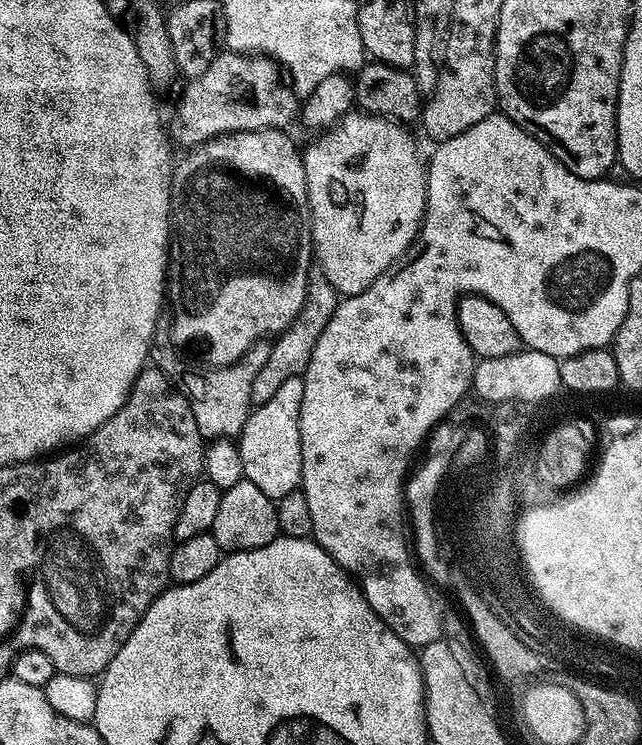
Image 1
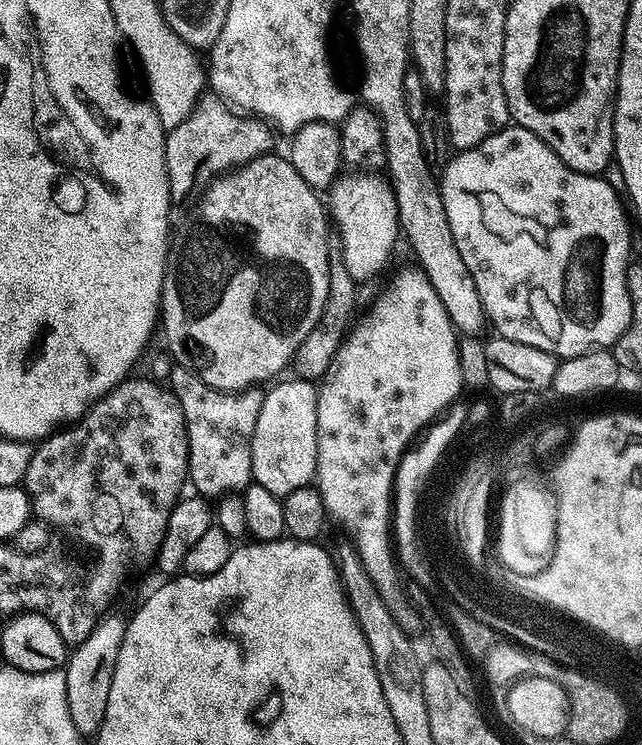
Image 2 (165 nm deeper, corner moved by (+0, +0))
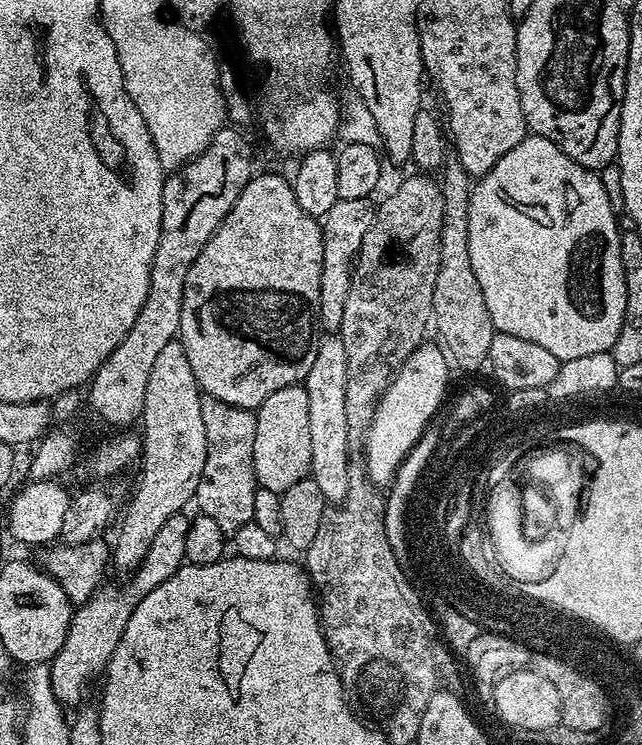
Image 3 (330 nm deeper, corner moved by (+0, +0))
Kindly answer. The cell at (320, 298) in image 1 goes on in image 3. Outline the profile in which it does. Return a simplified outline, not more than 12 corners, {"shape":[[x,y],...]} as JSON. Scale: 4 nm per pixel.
{"shape":[[369,198],[340,199],[320,220],[318,324],[342,326],[354,261],[374,222]]}

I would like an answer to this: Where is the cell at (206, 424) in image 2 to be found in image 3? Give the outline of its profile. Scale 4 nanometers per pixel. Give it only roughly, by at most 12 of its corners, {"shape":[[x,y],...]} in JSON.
{"shape":[[200,405],[206,466],[194,504],[225,534],[251,524],[256,414]]}

